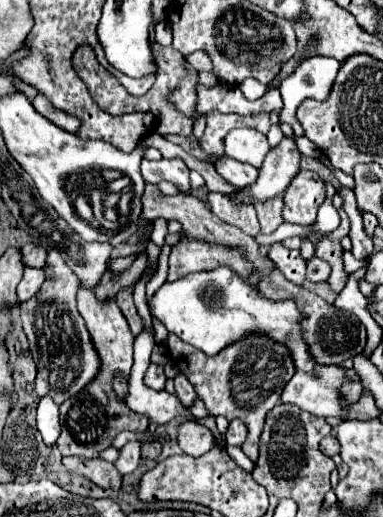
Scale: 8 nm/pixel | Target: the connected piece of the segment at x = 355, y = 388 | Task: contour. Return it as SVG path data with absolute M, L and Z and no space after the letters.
M346 382L346 384L342 386L342 394L346 396L346 402L348 402L348 404L356 402L358 396L360 396L360 392L362 392L362 384L360 384L360 382Z

